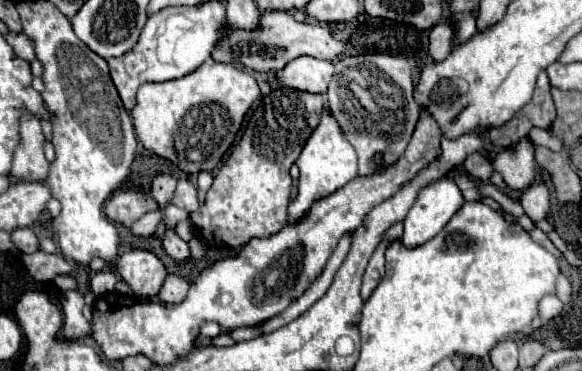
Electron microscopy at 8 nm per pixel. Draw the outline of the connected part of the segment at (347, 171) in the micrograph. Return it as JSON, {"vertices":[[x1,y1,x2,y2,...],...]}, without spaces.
{"vertices":[[324,110,324,116,322,116,320,124,312,132,312,136,308,138,300,158,296,160,296,166,300,168,298,194,296,194,296,198,288,206,288,216,290,216,292,222,302,220,316,200,330,196,332,192,340,190,342,186,346,186,346,182,350,182,352,178,358,176,358,170,356,170,356,152,350,146,350,142,344,138,340,126,336,124,336,120,330,116,328,110]]}

